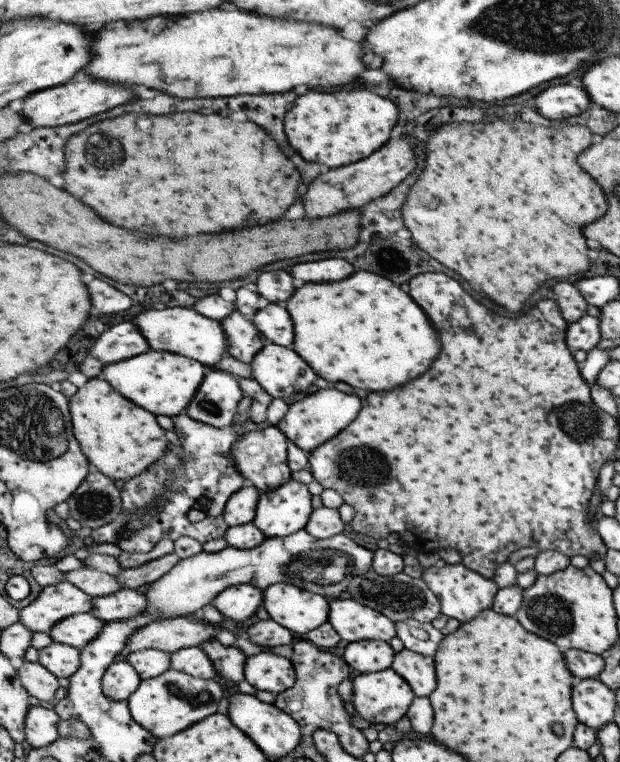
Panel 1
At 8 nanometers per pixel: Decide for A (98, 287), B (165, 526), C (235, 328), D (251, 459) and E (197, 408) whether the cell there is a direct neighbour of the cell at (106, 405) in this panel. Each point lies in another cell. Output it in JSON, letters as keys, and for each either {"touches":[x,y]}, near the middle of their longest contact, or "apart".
{"A":"apart","B":{"touches":[150,466]},"C":"apart","D":"apart","E":"apart"}

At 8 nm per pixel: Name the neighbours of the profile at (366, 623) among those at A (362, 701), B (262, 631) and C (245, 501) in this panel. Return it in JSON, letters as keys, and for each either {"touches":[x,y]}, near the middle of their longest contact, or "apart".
{"A":"apart","B":"apart","C":"apart"}

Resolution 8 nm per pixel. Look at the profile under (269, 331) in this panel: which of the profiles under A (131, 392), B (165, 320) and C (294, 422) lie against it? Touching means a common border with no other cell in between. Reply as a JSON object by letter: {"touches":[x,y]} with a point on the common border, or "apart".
{"A":"apart","B":"apart","C":"apart"}

